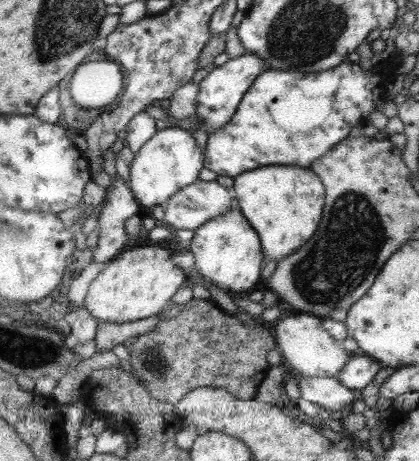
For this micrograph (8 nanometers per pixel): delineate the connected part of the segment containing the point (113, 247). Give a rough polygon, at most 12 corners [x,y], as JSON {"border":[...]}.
{"border":[[118,174],[93,224],[92,264],[116,258],[130,236],[139,202]]}

